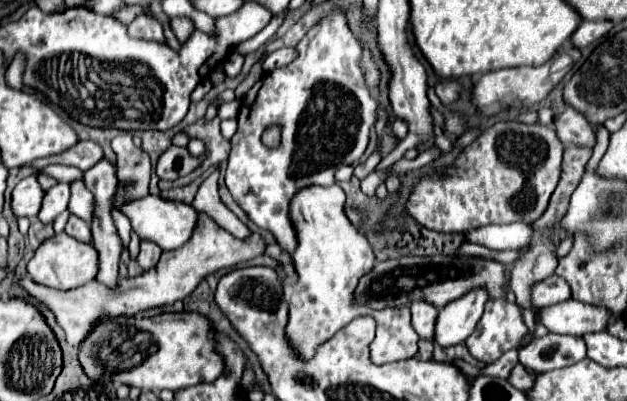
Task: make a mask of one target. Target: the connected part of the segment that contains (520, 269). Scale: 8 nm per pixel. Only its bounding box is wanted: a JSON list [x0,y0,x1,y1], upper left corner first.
[509,243,557,311]

